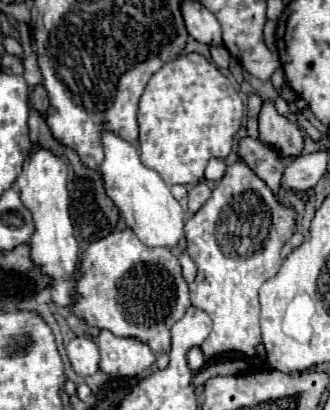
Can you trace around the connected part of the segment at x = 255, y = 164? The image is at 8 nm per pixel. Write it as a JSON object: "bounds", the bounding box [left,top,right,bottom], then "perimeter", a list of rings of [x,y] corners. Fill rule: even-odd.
{"bounds":[238,137,284,193],"perimeter":[[[244,137],[238,143],[238,157],[276,193],[280,189],[280,177],[284,173],[284,159],[272,147],[258,139]]]}

